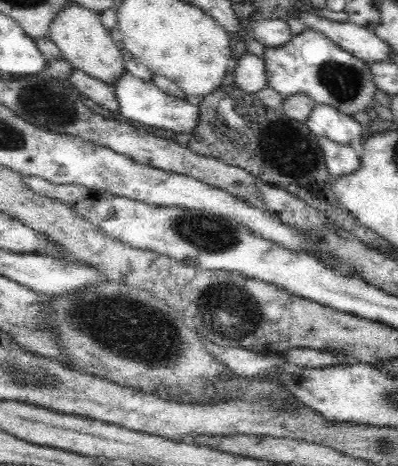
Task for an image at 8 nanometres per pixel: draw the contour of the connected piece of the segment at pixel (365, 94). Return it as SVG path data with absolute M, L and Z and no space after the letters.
M303 31L295 35L285 47L265 47L261 57L269 79L267 85L281 93L285 99L303 93L313 99L315 105L331 105L349 117L353 117L357 111L367 111L369 107L373 109L373 105L377 103L373 95L379 87L369 65L355 55L339 49L321 31Z

